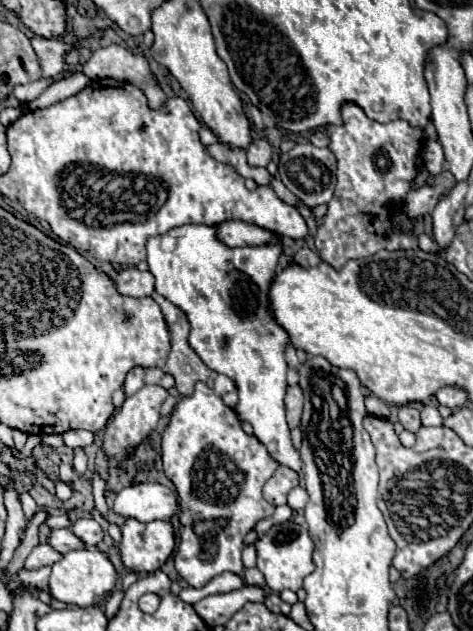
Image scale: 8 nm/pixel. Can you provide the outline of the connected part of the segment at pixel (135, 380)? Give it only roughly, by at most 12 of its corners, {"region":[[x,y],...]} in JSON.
{"region":[[137,366],[127,374],[125,394],[143,386],[146,369]]}

